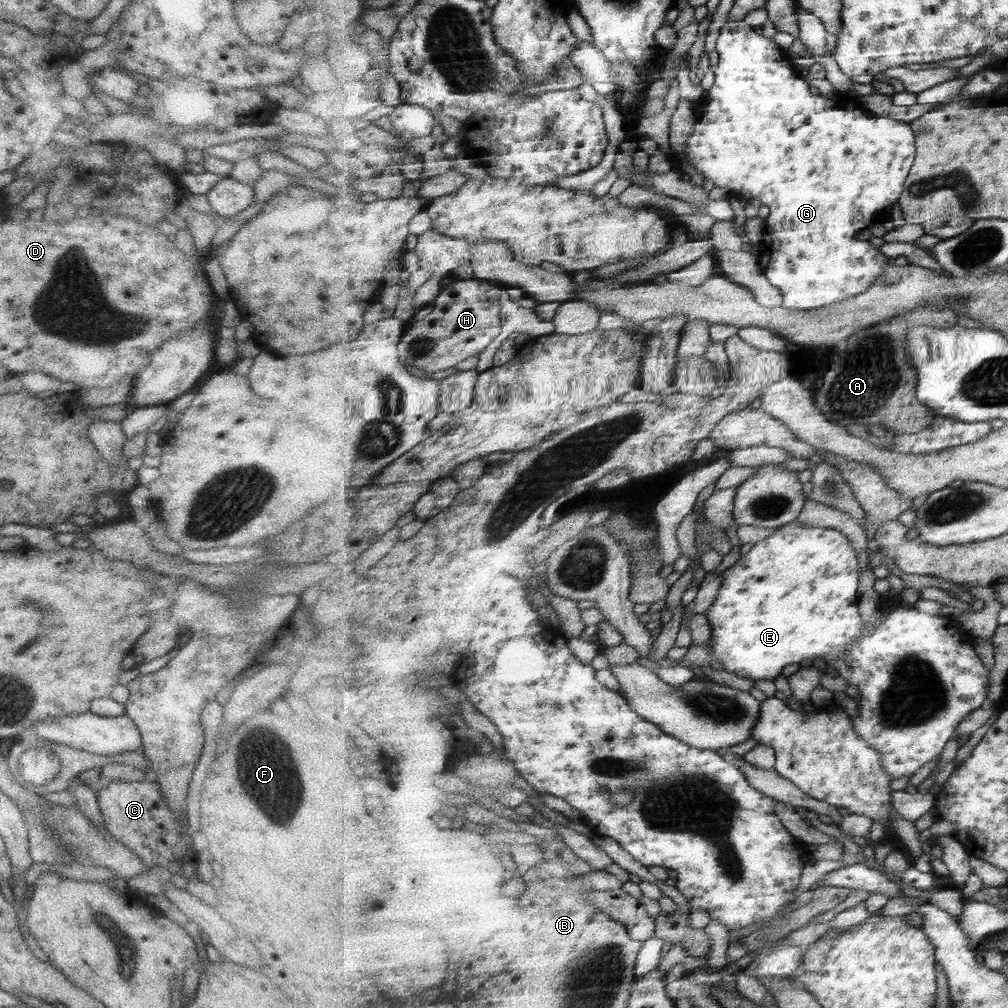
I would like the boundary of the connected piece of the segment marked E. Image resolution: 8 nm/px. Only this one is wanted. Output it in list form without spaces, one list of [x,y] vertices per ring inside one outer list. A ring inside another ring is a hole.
[[[793,520],[767,540],[753,545],[729,568],[720,573],[721,586],[713,604],[703,615],[711,626],[708,646],[726,672],[751,681],[775,680],[789,664],[822,657],[850,686],[860,691],[859,717],[854,724],[859,735],[882,754],[891,780],[912,776],[945,750],[959,724],[971,712],[989,704],[989,671],[975,652],[973,638],[959,628],[956,620],[919,613],[895,597],[880,600],[882,622],[873,632],[862,634],[859,612],[859,560],[851,540],[839,530],[805,526]]]

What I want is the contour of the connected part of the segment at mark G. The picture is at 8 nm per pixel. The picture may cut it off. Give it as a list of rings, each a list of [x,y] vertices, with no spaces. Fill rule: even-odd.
[[[747,20],[729,22],[720,29],[720,34],[716,43],[719,60],[715,69],[714,83],[707,90],[702,105],[695,110],[695,131],[687,139],[687,149],[685,149],[685,160],[691,162],[693,168],[703,172],[707,180],[713,182],[714,186],[727,188],[730,195],[745,196],[747,200],[757,198],[761,204],[770,209],[770,218],[765,221],[765,243],[760,255],[760,264],[763,273],[769,278],[773,286],[783,292],[782,306],[790,309],[810,311],[825,307],[827,305],[839,303],[845,299],[855,297],[869,289],[871,284],[882,276],[883,270],[893,264],[893,259],[883,256],[880,248],[871,246],[868,240],[857,240],[860,230],[869,229],[875,222],[885,216],[893,204],[899,203],[903,191],[905,191],[907,177],[917,158],[916,136],[914,128],[910,123],[893,120],[891,117],[875,116],[871,112],[858,106],[851,98],[847,101],[837,103],[833,96],[831,99],[823,95],[813,95],[809,90],[807,80],[799,78],[792,62],[787,62],[779,46],[763,36]]]

